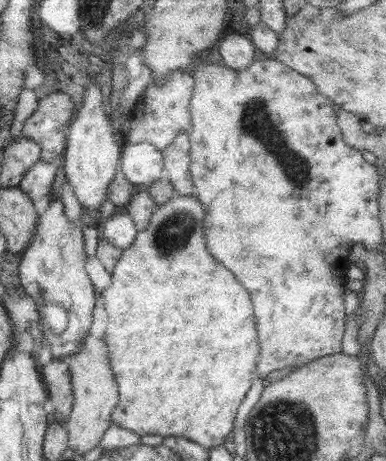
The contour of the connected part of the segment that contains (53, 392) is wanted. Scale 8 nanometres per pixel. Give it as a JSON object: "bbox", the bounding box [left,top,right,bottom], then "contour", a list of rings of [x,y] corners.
{"bbox":[41,357,73,419],"contour":[[[52,357],[50,362],[41,365],[43,382],[48,388],[48,397],[52,400],[55,410],[61,412],[64,419],[71,414],[73,405],[72,373],[66,360]]]}

